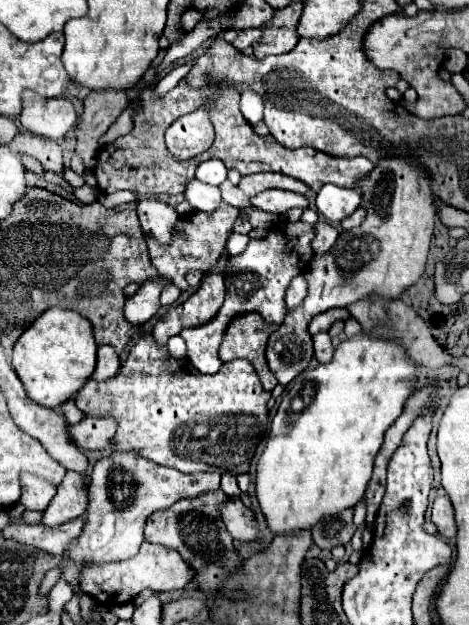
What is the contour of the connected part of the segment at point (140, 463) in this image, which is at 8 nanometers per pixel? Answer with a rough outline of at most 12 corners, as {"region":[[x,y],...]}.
{"region":[[112,452],[90,476],[78,566],[138,554],[144,524],[220,474]]}

